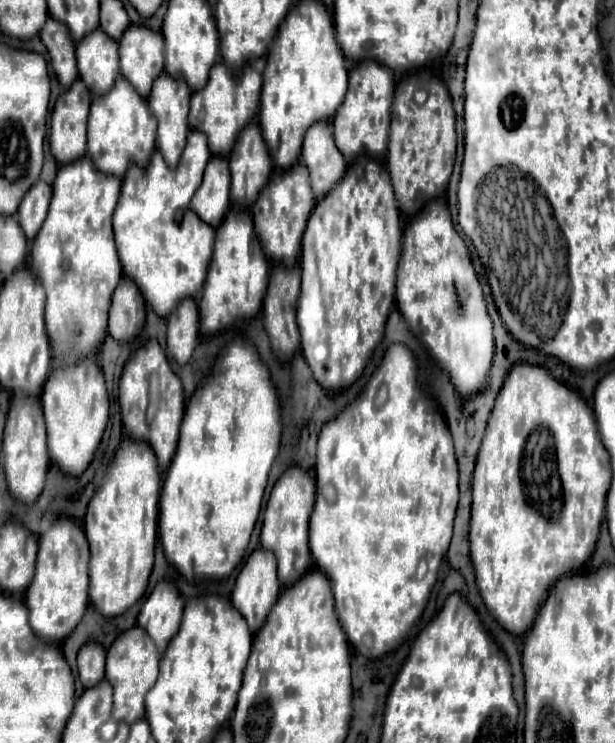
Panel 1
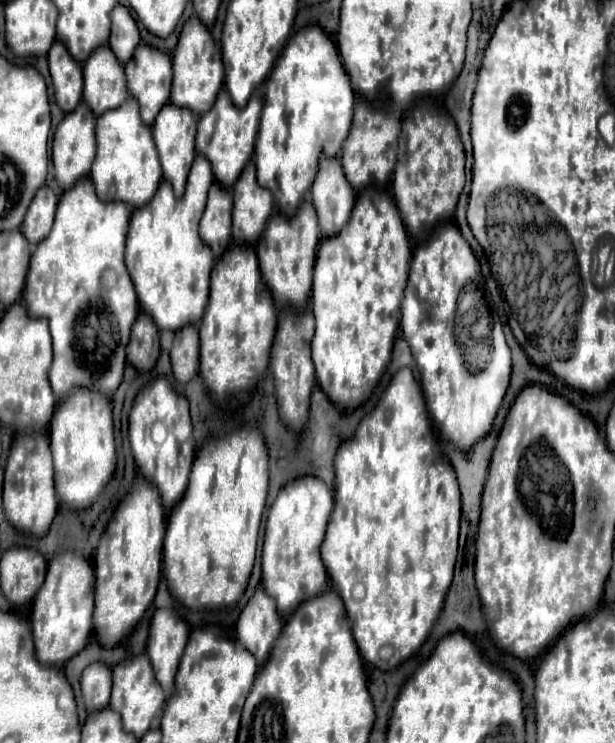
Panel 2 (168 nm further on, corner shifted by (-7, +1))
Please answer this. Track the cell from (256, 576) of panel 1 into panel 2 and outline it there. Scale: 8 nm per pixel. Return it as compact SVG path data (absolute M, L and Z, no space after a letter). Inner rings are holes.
M256 588L240 614L236 634L240 644L252 652L258 666L268 660L268 652L272 652L272 644L276 642L276 636L280 636L280 628L282 624L276 604L272 604L272 598L262 588Z

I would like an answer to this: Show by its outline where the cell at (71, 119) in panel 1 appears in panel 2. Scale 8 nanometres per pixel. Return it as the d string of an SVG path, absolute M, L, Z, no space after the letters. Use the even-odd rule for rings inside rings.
M80 102L76 110L64 116L60 126L56 128L54 142L52 142L52 162L54 162L54 178L62 190L72 188L74 182L82 180L88 176L92 160L96 156L96 138L94 138L94 124L96 118L90 112L90 108Z

